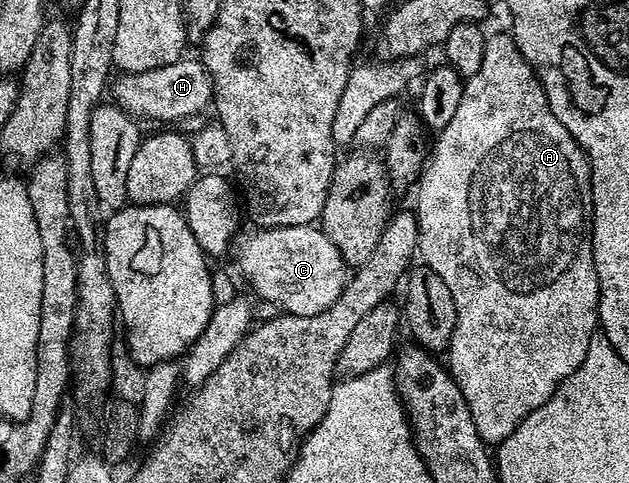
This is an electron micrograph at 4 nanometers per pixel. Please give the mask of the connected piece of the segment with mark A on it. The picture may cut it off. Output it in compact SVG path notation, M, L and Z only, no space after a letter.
M507 32L495 35L492 33L488 37L485 44L485 56L481 59L481 68L477 68L477 72L473 72L473 76L464 81L463 91L461 92L461 104L457 107L457 113L453 115L453 120L449 120L449 124L445 124L443 130L438 131L436 138L439 139L436 140L435 147L431 150L431 159L428 160L427 166L425 162L417 178L417 181L419 181L419 199L416 200L415 206L413 205L413 213L419 219L419 248L417 254L421 259L422 265L428 266L433 272L437 272L437 276L441 276L441 280L445 280L445 285L449 287L449 292L453 292L453 304L457 304L457 328L453 328L453 340L445 351L445 362L451 371L451 377L455 379L455 382L461 388L461 396L465 396L465 404L469 404L471 415L473 416L473 424L477 424L477 432L481 436L481 440L488 444L498 444L505 441L513 433L517 428L517 424L521 424L521 420L525 416L529 416L529 412L541 408L541 404L545 404L545 400L549 400L549 396L553 396L553 392L561 382L564 382L569 376L573 376L573 372L577 372L577 368L581 368L581 364L585 360L585 352L591 343L591 337L600 329L599 281L597 280L597 268L593 264L593 244L591 243L591 217L593 216L591 165L587 159L587 153L579 147L577 140L573 140L573 136L565 128L565 124L561 124L561 120L557 120L557 116L553 116L553 112L549 108L549 100L545 96L543 86L539 82L539 77L535 75L534 68L527 63L525 56L521 56L515 39Z

